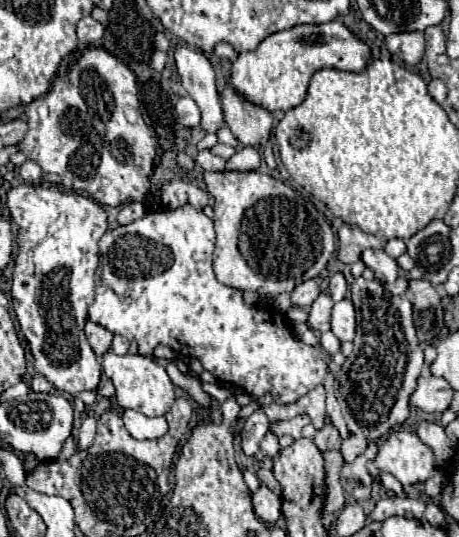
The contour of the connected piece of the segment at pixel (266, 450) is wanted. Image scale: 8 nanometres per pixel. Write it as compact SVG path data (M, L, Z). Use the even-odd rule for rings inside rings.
M268 431L260 443L260 451L264 453L266 457L274 457L274 455L278 455L278 451L280 451L278 437Z

